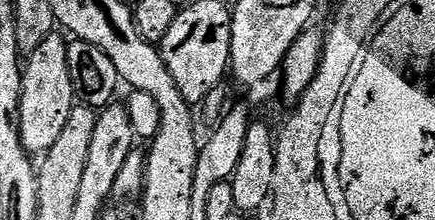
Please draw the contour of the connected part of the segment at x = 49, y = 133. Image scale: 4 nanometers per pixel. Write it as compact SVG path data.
M54 32L27 56L23 66L23 96L21 97L21 115L19 132L23 148L30 156L44 156L59 140L67 120L71 117L75 105L75 95L71 84L71 68L67 68L67 48L69 42Z

